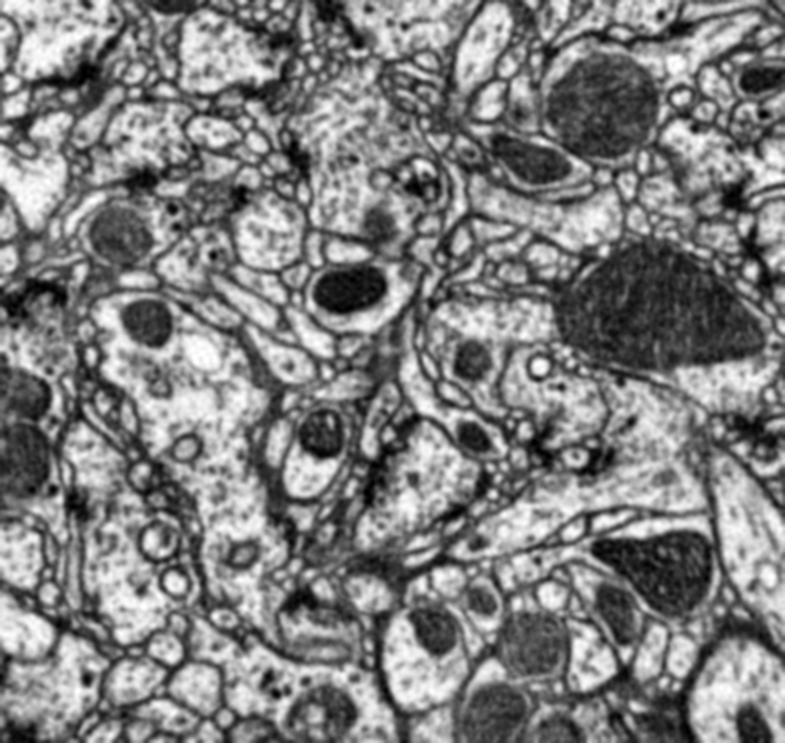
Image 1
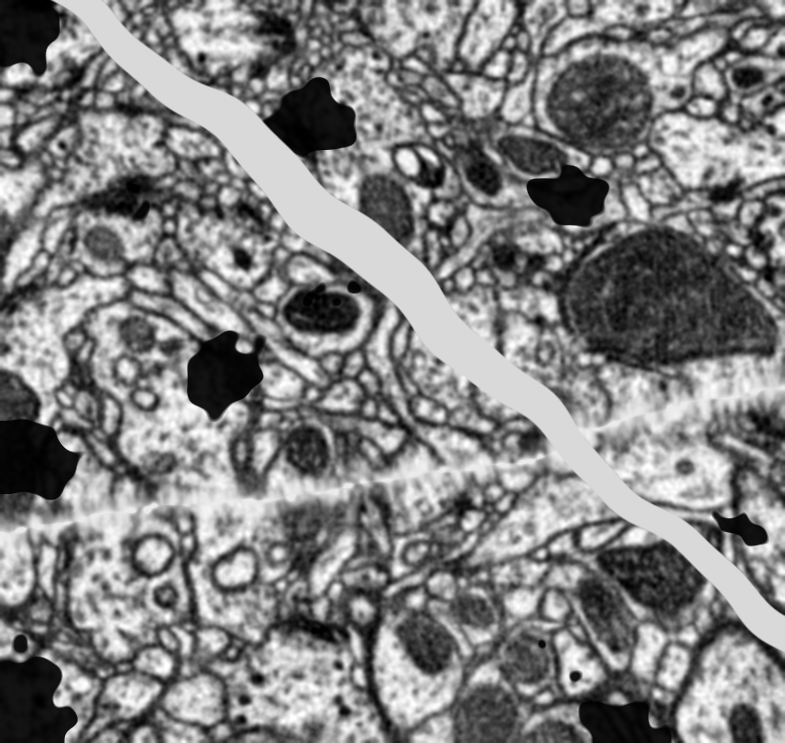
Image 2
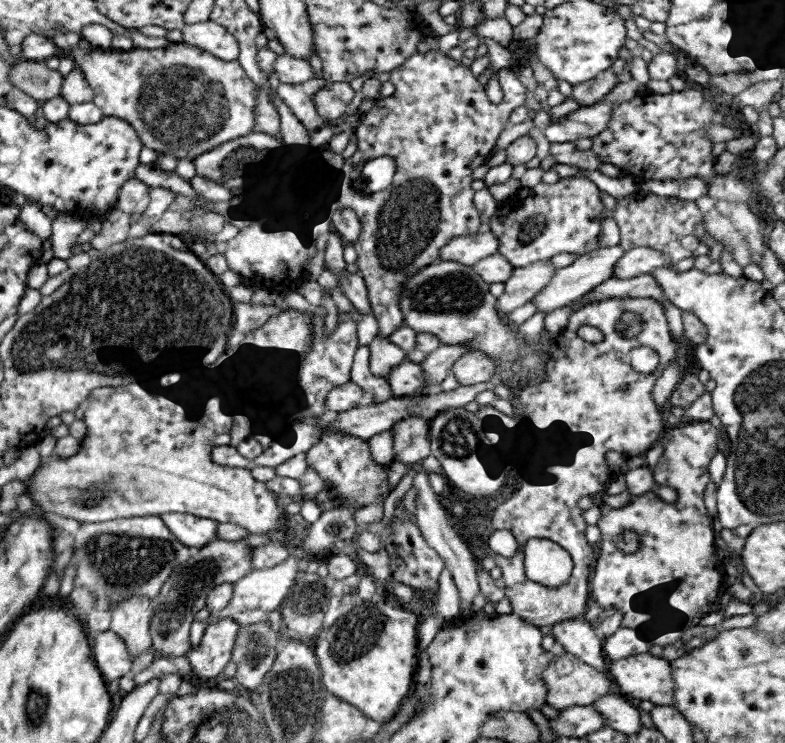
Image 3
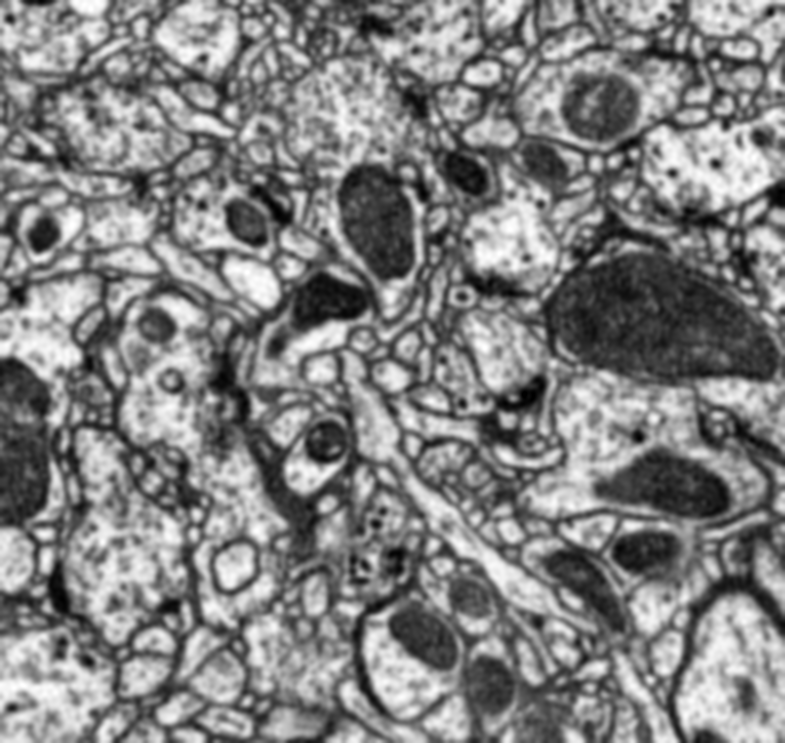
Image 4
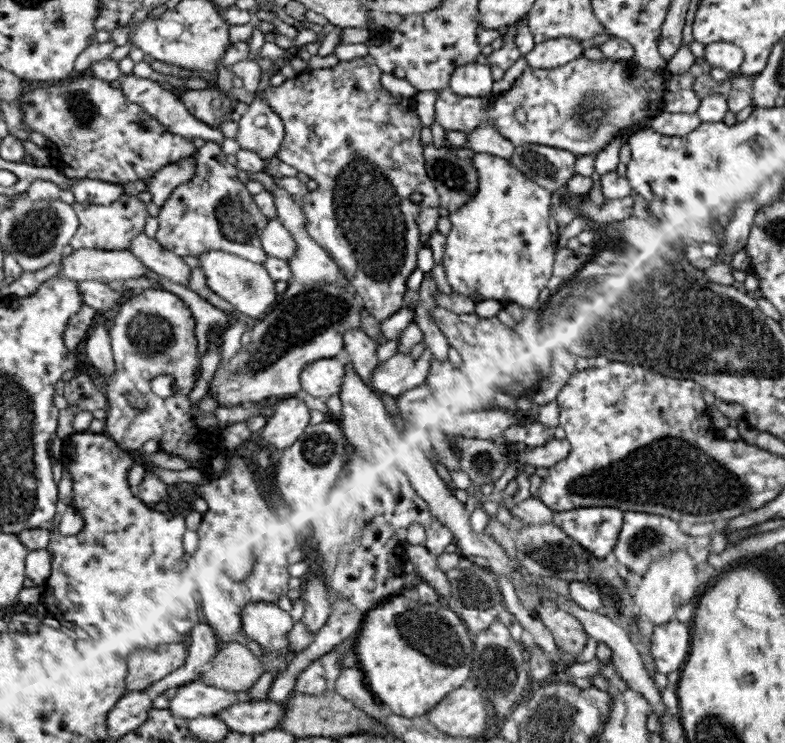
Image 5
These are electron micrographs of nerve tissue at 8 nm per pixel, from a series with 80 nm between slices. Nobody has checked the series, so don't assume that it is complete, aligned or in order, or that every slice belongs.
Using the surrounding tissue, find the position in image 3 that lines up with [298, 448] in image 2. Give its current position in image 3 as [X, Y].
[469, 435]

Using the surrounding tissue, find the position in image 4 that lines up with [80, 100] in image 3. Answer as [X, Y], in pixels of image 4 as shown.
[704, 100]

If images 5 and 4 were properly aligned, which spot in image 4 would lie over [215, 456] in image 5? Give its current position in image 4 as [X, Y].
[222, 451]

